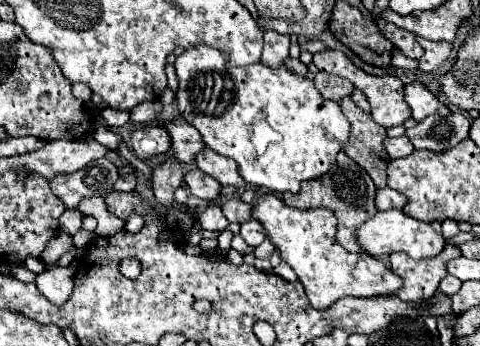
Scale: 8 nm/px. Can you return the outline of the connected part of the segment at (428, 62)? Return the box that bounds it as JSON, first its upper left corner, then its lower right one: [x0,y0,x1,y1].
[419,38,453,72]

